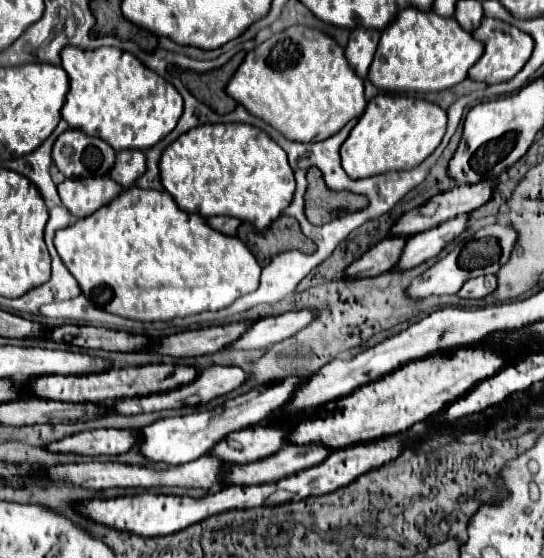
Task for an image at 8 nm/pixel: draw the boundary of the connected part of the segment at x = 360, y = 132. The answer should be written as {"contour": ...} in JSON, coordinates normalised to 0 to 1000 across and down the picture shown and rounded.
{"contour":[[[700,167],[675,185],[671,203],[627,260],[627,296],[645,321],[759,303],[803,267],[818,242],[818,224],[822,203],[807,188],[744,170]]]}

